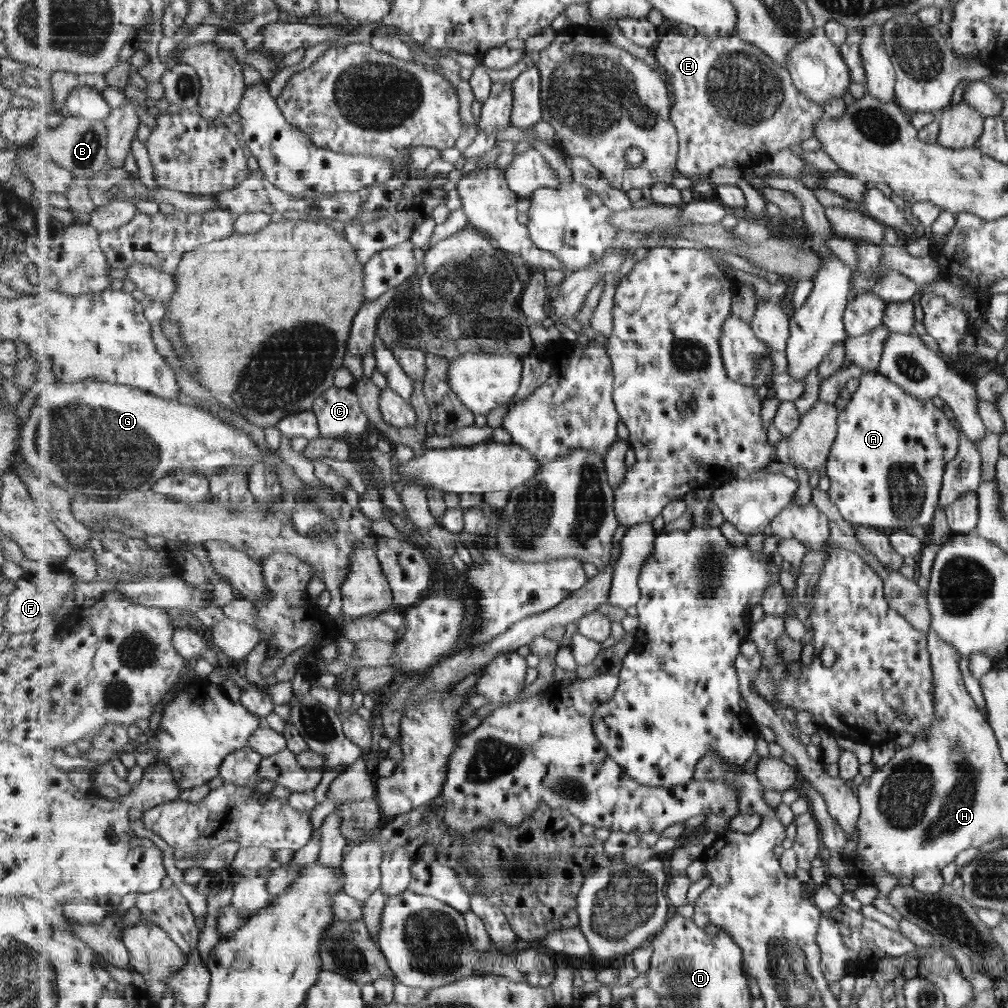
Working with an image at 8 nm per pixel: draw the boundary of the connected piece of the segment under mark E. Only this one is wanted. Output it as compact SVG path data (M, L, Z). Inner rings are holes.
M677 28L663 30L662 38L658 42L658 47L655 51L655 58L662 70L662 73L669 81L671 88L671 95L673 97L672 120L675 127L677 127L679 137L679 154L677 160L677 168L682 175L691 180L707 180L711 170L717 166L725 166L727 168L742 168L745 166L760 166L761 158L769 156L773 158L777 153L783 149L798 150L803 140L815 136L815 121L819 121L821 117L825 116L825 110L822 105L811 100L805 93L801 92L792 80L791 73L788 67L783 67L779 61L775 61L773 57L769 56L763 49L757 45L751 44L741 37L727 36L727 38L707 38L703 34L696 33L695 36L689 38L679 32Z

